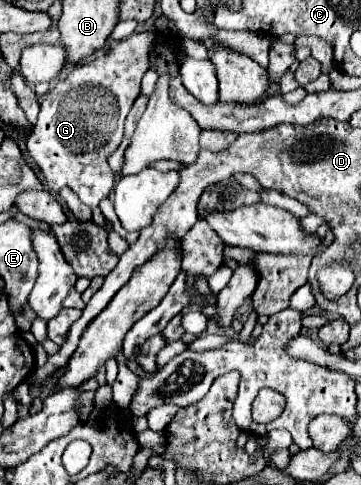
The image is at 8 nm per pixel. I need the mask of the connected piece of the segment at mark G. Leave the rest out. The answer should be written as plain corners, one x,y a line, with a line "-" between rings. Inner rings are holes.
140,31
124,41
112,43
106,55
78,65
64,81
58,81
42,97
40,115
28,135
26,147
30,157
42,169
46,187
52,191
70,187
80,201
92,209
110,195
114,173
108,167
106,157
124,137
124,119
140,93
142,75
148,71
152,41
152,31

